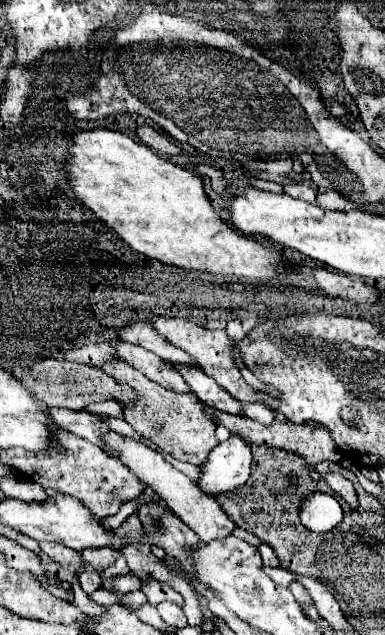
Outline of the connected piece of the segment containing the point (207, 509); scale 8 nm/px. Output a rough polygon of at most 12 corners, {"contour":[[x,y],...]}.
{"contour":[[108,432],[112,456],[132,470],[202,542],[236,524],[216,498],[134,438]]}

